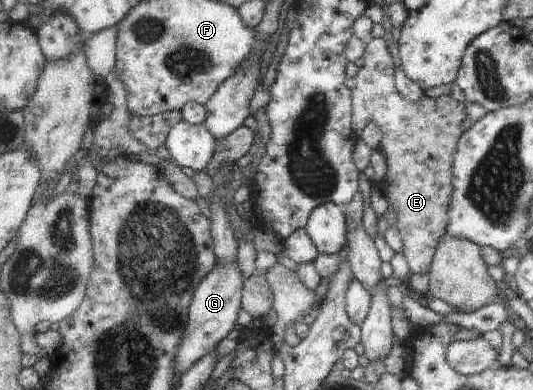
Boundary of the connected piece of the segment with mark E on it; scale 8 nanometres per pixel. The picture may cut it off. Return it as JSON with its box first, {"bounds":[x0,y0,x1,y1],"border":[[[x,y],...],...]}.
{"bounds":[352,38,467,273],"border":[[[373,38],[366,47],[364,65],[355,76],[356,85],[353,90],[354,122],[352,127],[359,137],[367,123],[374,123],[382,132],[380,151],[386,158],[388,183],[386,200],[397,214],[395,227],[399,231],[403,243],[403,252],[408,259],[413,273],[429,273],[433,265],[436,251],[442,237],[448,230],[448,210],[451,206],[454,174],[452,171],[453,155],[457,151],[459,137],[463,134],[460,123],[466,117],[464,112],[467,103],[457,102],[449,95],[438,98],[423,97],[420,101],[411,101],[403,97],[395,87],[395,63],[385,38]]]}

